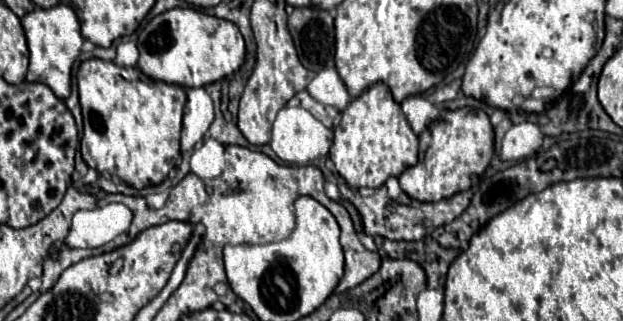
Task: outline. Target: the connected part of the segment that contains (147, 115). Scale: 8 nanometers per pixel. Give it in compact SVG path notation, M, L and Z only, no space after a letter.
M87 59L77 73L79 99L83 109L81 155L99 173L121 177L135 189L159 185L179 161L181 119L185 89L153 81L137 67L119 67L113 61Z

